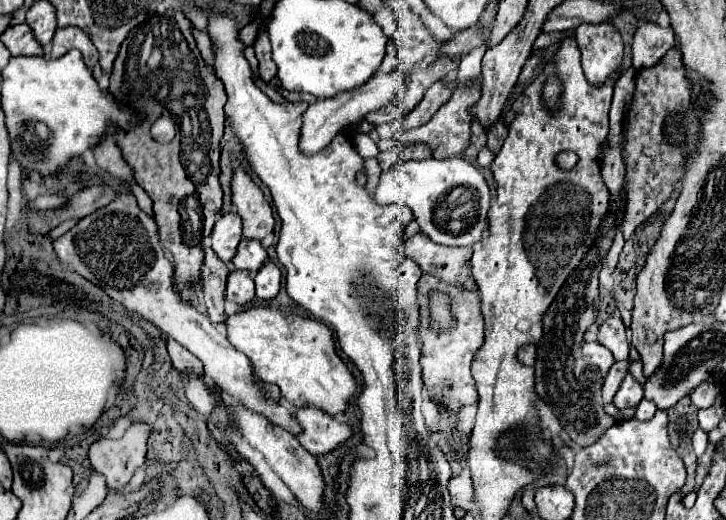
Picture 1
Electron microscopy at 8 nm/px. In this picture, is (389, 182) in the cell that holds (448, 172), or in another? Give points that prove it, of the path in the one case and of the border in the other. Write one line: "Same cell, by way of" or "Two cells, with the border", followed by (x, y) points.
Same cell, by way of (401, 192)

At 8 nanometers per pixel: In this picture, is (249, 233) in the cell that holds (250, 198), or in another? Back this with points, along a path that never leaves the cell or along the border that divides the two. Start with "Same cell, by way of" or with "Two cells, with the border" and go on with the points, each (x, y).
Same cell, by way of (260, 215)

